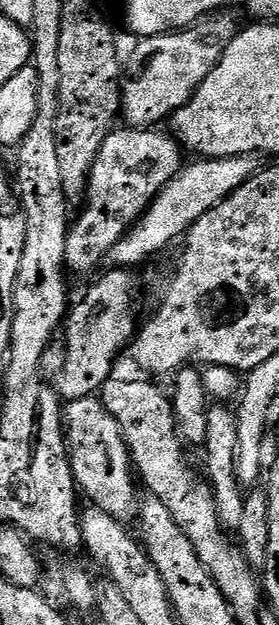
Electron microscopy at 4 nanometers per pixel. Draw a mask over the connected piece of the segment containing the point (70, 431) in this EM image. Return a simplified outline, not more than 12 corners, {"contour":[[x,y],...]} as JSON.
{"contour":[[96,397],[64,421],[83,498],[121,521],[138,479],[118,421]]}

